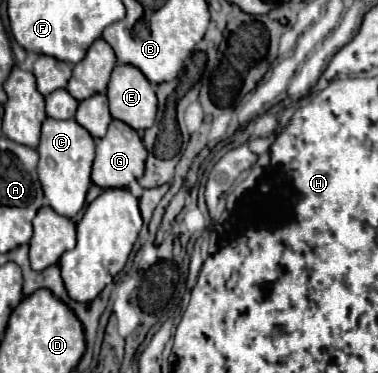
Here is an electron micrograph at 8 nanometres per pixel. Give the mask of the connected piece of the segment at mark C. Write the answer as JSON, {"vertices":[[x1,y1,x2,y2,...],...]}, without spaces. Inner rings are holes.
{"vertices":[[51,120,43,122,39,152,39,182,43,186,47,204,61,216,73,218,85,204,91,186,91,164,95,158,95,138,77,120]]}

